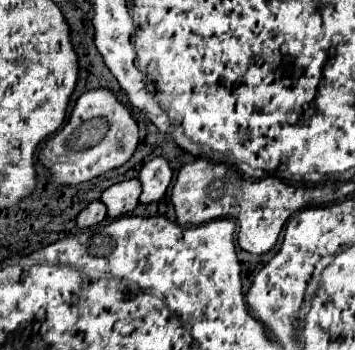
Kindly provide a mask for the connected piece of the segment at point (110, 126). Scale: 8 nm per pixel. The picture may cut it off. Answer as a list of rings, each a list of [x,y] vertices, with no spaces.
[[[92,89],[92,91],[86,91],[78,97],[70,117],[68,117],[68,123],[56,133],[56,137],[48,137],[46,143],[42,145],[40,149],[40,155],[38,155],[38,161],[40,165],[44,165],[48,169],[48,175],[50,175],[50,185],[54,187],[70,187],[70,185],[80,185],[80,183],[86,183],[94,177],[100,177],[120,165],[124,165],[134,149],[138,145],[138,125],[136,121],[132,119],[130,111],[114,97],[112,91],[108,89]]]

